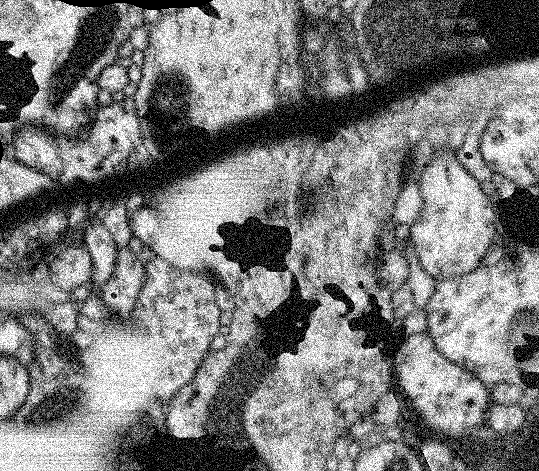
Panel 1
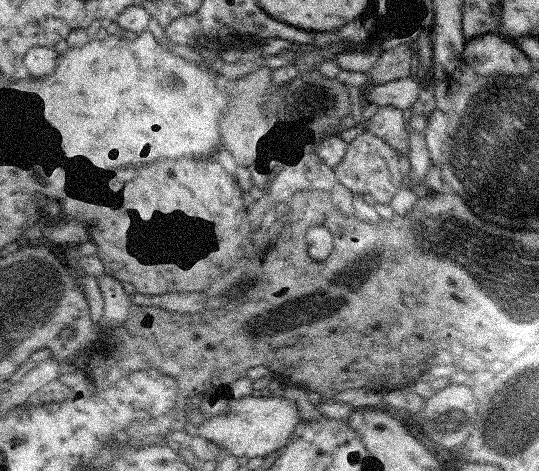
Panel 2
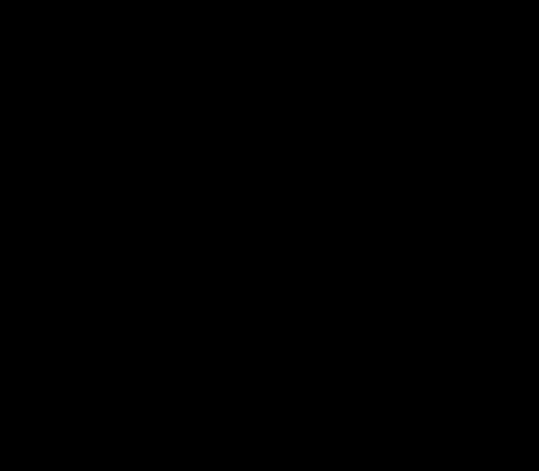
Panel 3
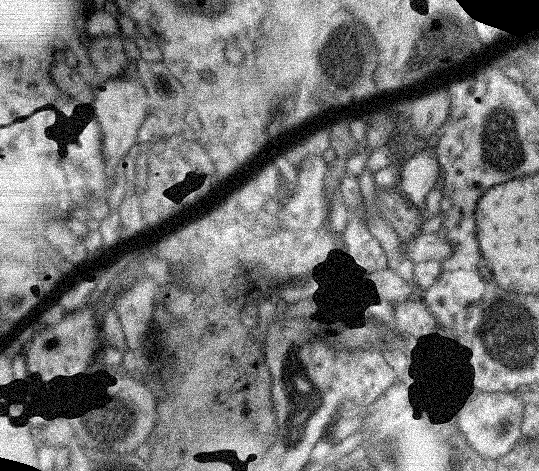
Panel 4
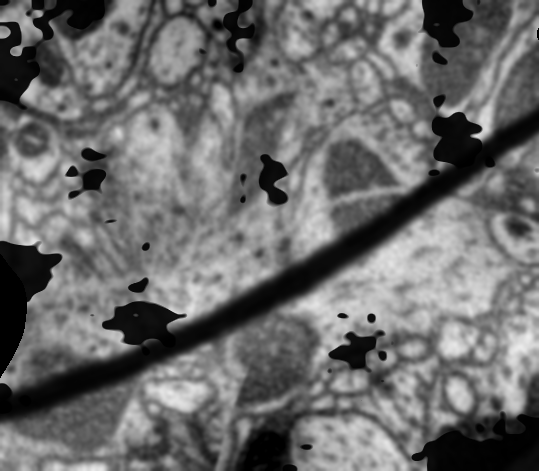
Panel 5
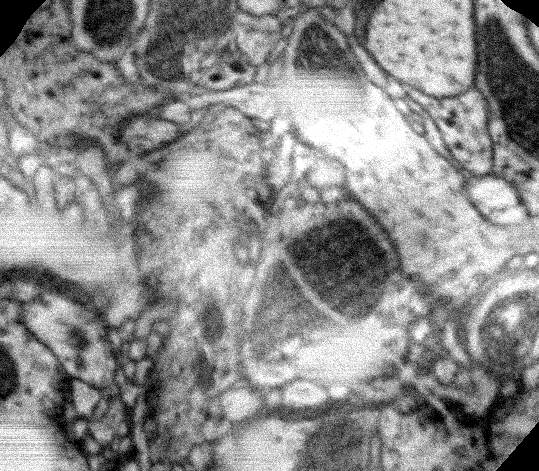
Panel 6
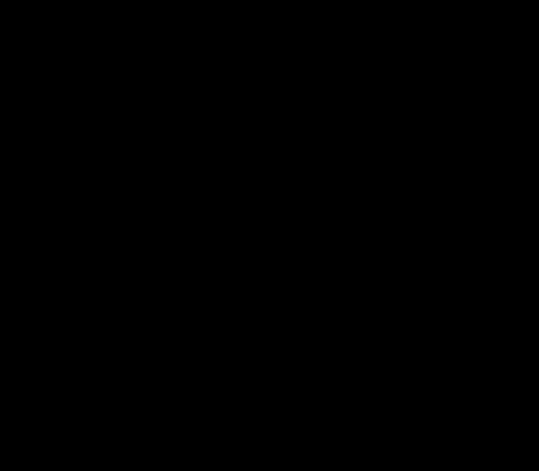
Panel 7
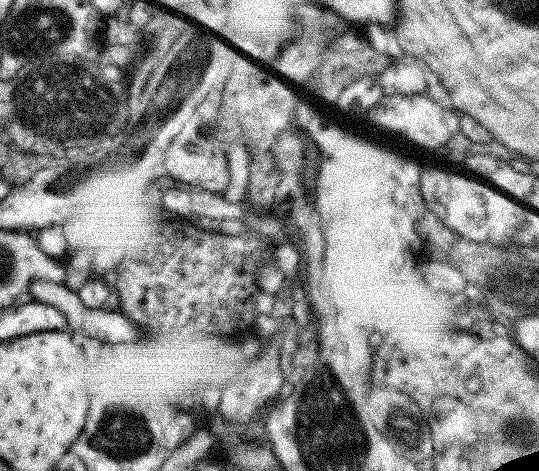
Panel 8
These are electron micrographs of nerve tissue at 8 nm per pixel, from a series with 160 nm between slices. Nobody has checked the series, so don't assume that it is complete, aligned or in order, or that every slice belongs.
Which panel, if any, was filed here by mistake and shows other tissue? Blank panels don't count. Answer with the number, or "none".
none

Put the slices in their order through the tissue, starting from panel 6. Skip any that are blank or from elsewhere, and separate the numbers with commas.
6, 5, 2, 1, 4, 8

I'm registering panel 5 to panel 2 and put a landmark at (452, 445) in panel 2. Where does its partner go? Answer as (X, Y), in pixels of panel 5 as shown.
(20, 129)

